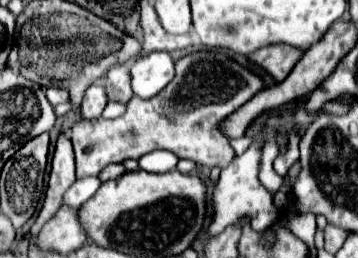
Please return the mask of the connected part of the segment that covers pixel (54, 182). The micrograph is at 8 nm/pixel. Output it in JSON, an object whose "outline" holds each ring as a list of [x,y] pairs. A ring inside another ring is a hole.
{"outline":[[[62,133],[58,137],[56,151],[54,151],[54,157],[52,157],[52,171],[50,171],[46,199],[44,199],[42,211],[40,211],[36,223],[32,225],[32,231],[30,231],[32,239],[36,239],[36,235],[44,227],[44,223],[48,223],[48,219],[52,219],[52,215],[56,215],[56,211],[62,207],[64,193],[72,187],[74,181],[76,181],[76,175],[74,175],[74,151],[72,151],[72,143],[70,143],[68,135]]]}

